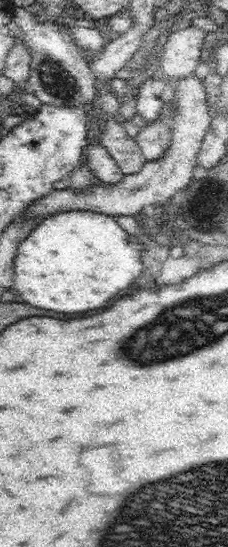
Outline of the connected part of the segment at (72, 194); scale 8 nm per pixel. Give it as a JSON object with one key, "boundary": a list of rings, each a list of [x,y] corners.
{"boundary":[[[195,74],[186,76],[175,82],[173,101],[177,108],[171,123],[172,139],[165,154],[157,160],[146,161],[143,168],[135,174],[126,174],[118,183],[97,183],[88,189],[71,189],[67,185],[54,188],[43,198],[30,204],[23,212],[26,218],[43,218],[55,213],[69,210],[91,210],[109,216],[136,216],[144,206],[149,204],[165,204],[193,179],[193,168],[198,165],[197,157],[207,130],[209,130],[212,115],[209,114],[205,85]]]}

